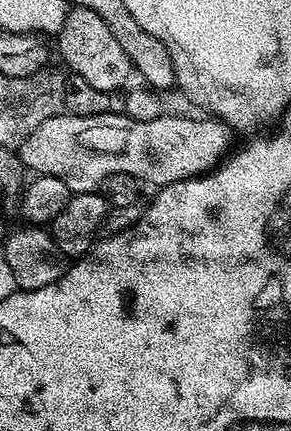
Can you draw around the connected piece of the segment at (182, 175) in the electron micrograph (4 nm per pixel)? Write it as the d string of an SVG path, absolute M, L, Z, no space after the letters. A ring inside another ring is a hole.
M64 112L57 117L50 117L17 148L20 162L26 171L31 170L30 173L34 175L51 175L65 181L74 195L94 193L101 180L111 175L131 175L146 185L149 183L155 185L155 188L162 188L170 183L206 175L207 171L214 169L226 157L233 135L227 124L209 116L195 119L162 114L155 120L138 122L123 112L115 113L79 117Z

